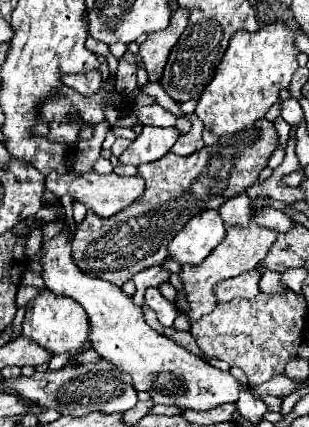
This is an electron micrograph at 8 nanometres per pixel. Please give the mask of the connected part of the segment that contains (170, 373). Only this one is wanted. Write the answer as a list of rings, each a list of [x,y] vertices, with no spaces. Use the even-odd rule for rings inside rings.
[[[64,220],[64,228],[50,240],[42,242],[38,260],[42,264],[44,286],[56,294],[70,296],[88,314],[90,322],[90,342],[92,348],[106,360],[110,360],[118,370],[128,372],[134,380],[136,390],[148,392],[156,404],[180,406],[186,410],[212,410],[220,404],[236,404],[240,394],[240,382],[224,370],[218,370],[204,362],[202,358],[190,354],[186,348],[178,346],[174,340],[152,330],[144,318],[140,306],[132,302],[122,288],[86,276],[72,260],[72,228]]]

